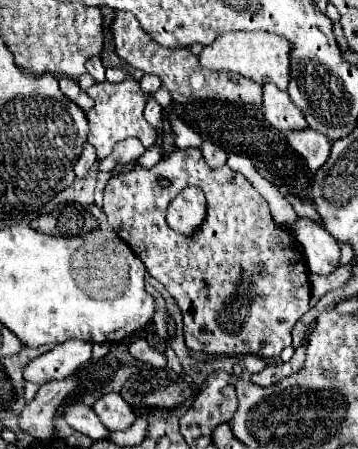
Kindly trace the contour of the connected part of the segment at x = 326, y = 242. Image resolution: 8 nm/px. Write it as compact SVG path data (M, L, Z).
M297 218L297 222L291 226L291 232L303 246L307 266L313 274L327 276L339 268L339 244L323 226L305 218Z

